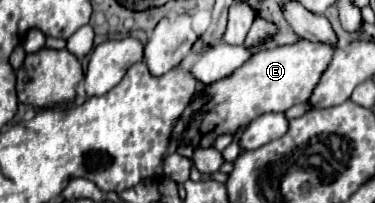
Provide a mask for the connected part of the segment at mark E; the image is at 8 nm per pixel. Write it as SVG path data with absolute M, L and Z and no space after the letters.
M300 40L290 46L278 46L274 50L254 54L230 76L206 84L204 88L200 88L200 92L192 96L192 100L196 100L202 94L208 100L202 104L198 112L194 112L178 144L186 144L192 148L208 148L214 146L218 136L236 134L262 114L286 112L290 106L306 102L312 94L312 88L318 84L324 68L328 68L332 52L334 48L328 44Z

